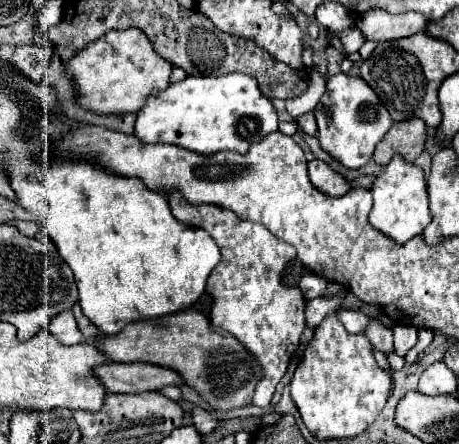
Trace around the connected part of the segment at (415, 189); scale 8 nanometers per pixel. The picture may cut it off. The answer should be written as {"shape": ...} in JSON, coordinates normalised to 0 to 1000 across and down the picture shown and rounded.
{"shape":[[[858,351],[841,383],[819,401],[815,419],[815,464],[806,477],[806,505],[863,541],[867,550],[889,545],[893,536],[919,527],[919,518],[937,505],[937,477],[932,477],[932,441],[928,441],[928,405],[919,392],[919,378],[885,365],[876,351]]]}

